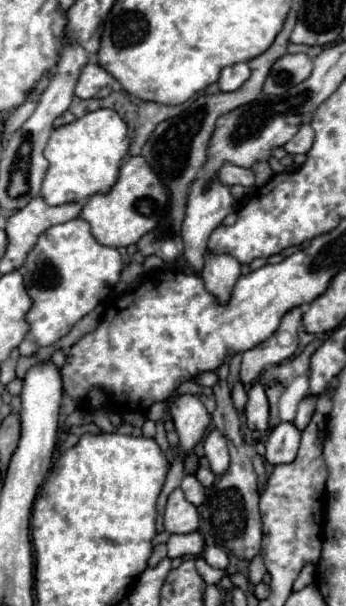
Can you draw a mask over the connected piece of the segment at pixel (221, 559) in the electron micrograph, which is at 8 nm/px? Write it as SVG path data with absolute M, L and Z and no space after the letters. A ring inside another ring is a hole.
M207 547L203 551L203 559L215 569L225 569L229 565L229 557L227 557L225 549L221 549L221 547Z

